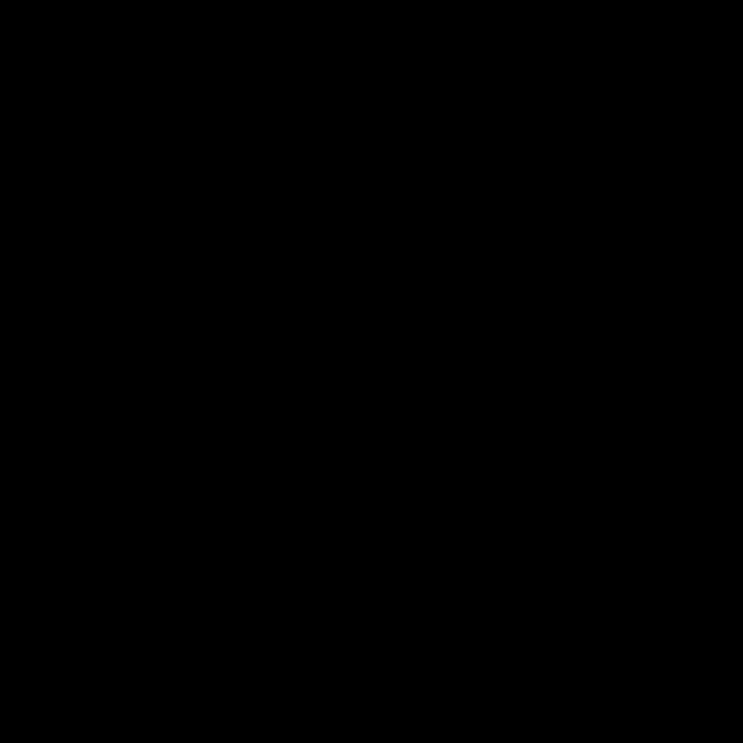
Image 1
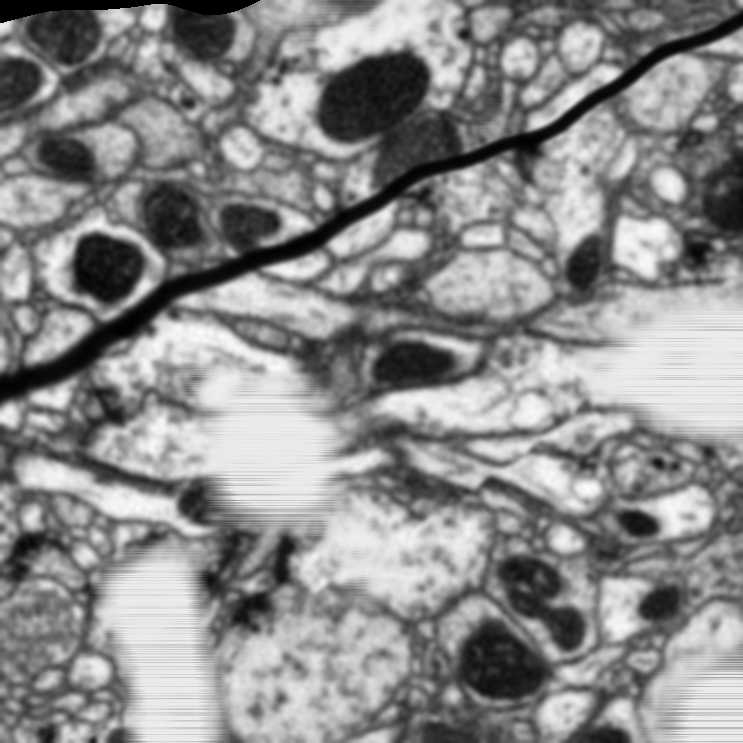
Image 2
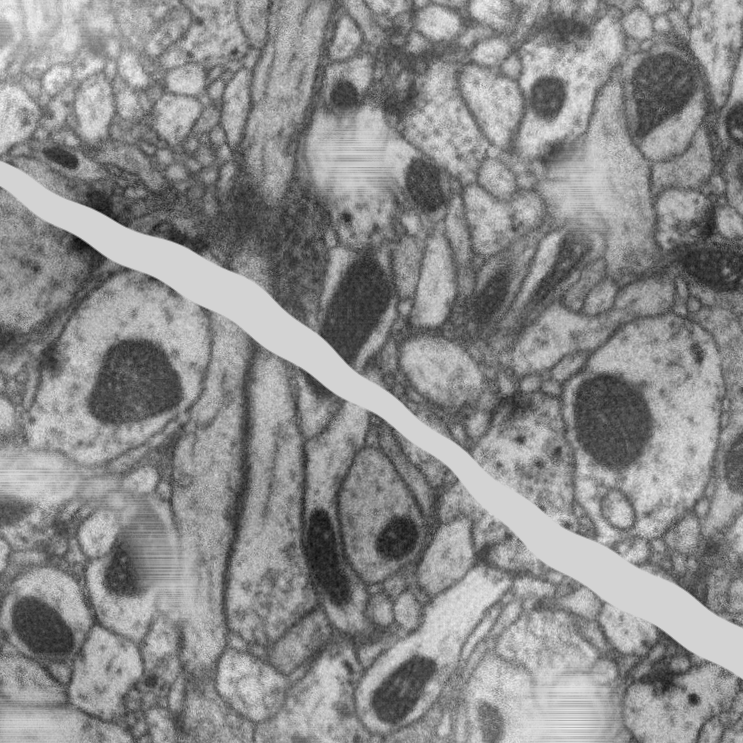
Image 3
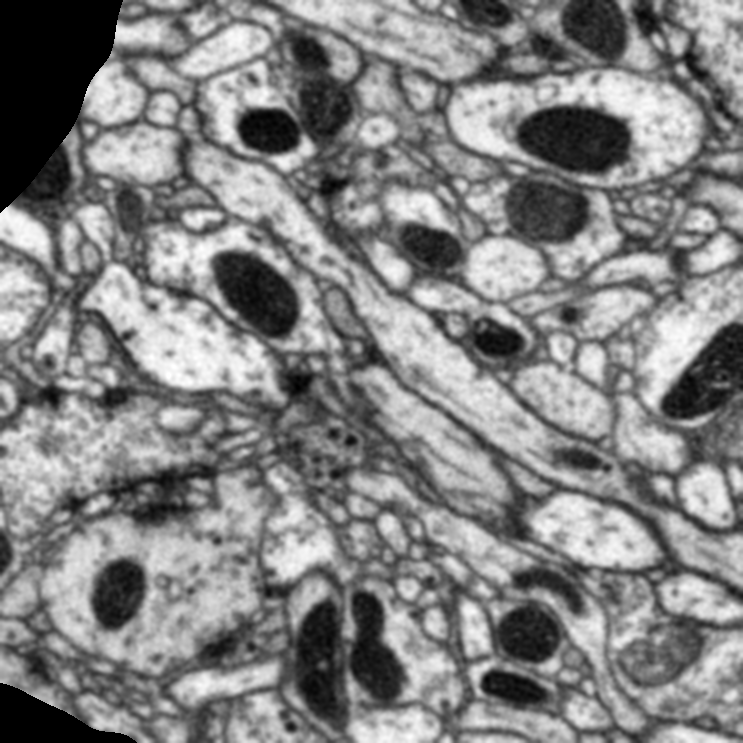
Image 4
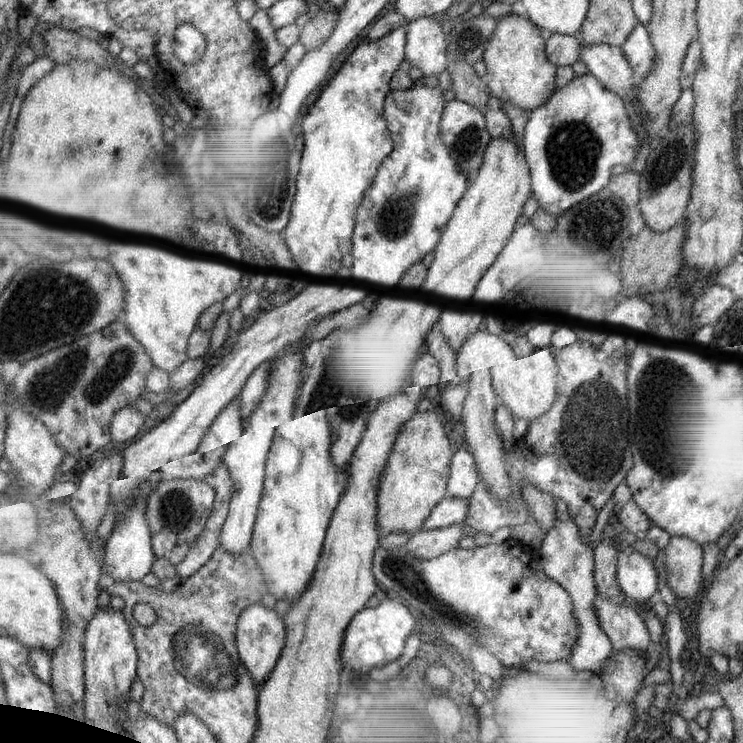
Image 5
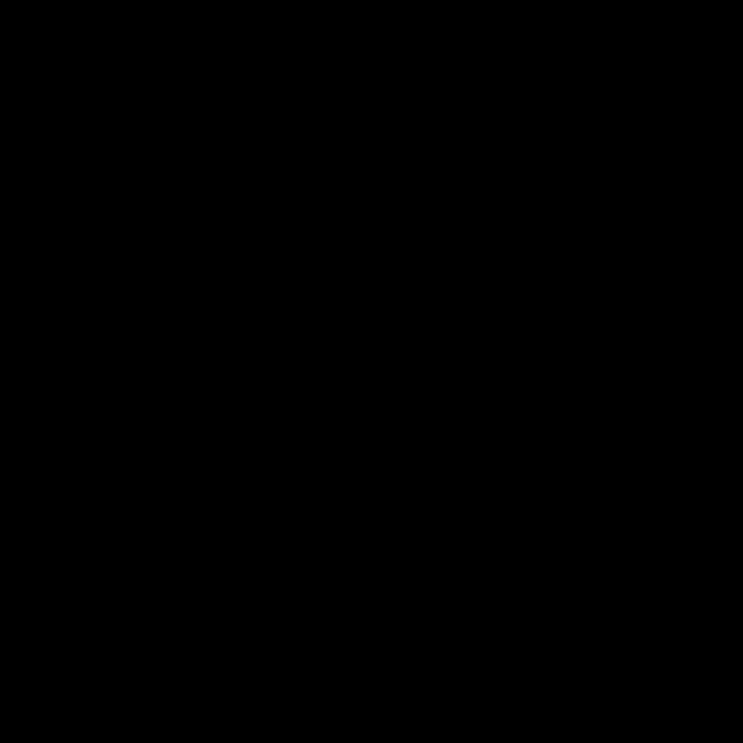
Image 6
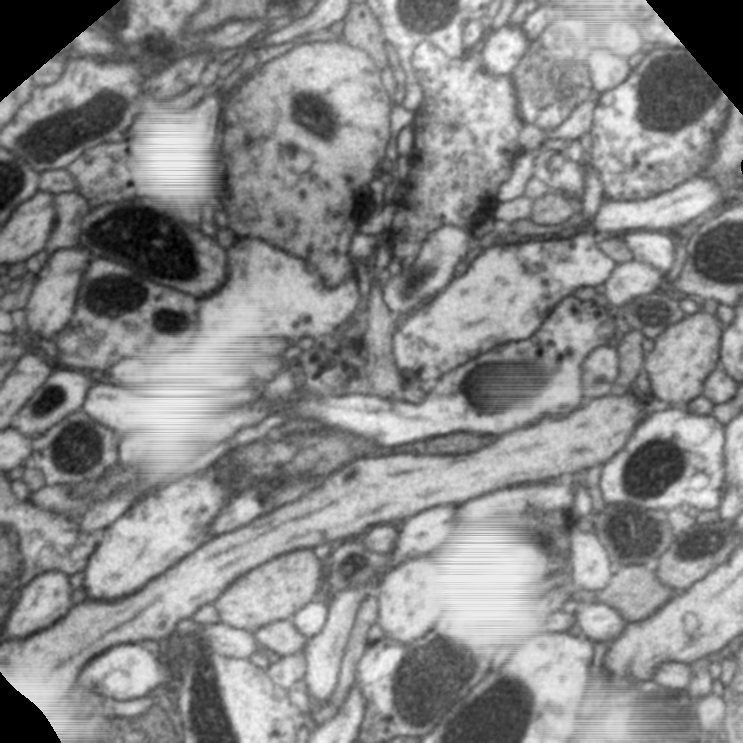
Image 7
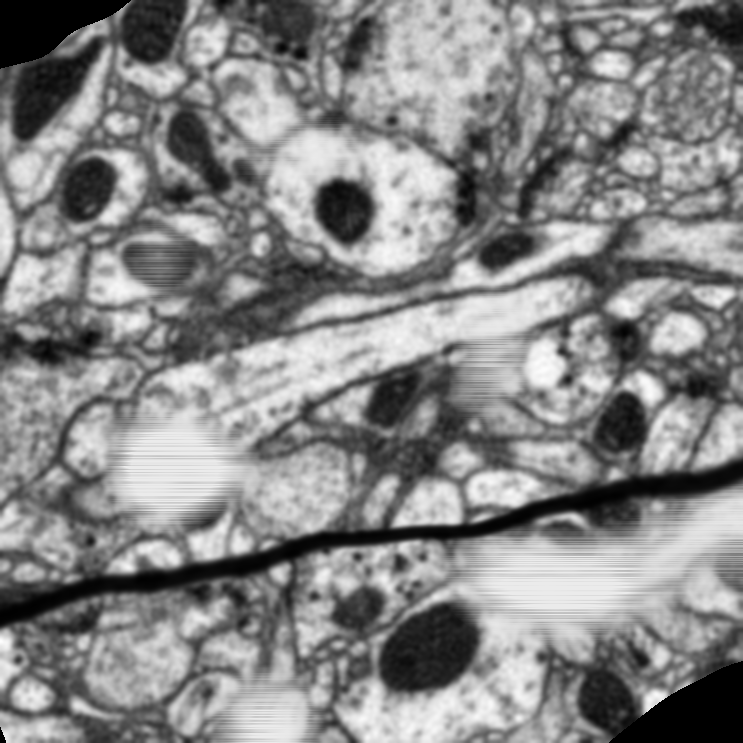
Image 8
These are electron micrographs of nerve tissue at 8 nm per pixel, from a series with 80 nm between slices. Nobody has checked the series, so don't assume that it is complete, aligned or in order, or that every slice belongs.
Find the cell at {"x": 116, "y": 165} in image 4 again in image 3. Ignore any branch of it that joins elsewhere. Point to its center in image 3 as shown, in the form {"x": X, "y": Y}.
{"x": 497, "y": 101}

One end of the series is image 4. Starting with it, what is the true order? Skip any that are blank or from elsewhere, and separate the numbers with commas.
4, 7, 5, 2, 8, 3

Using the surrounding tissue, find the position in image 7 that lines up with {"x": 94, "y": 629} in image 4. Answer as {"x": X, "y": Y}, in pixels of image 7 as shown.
{"x": 298, "y": 74}

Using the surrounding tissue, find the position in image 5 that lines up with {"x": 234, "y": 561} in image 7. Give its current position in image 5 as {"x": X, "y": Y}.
{"x": 370, "y": 484}

